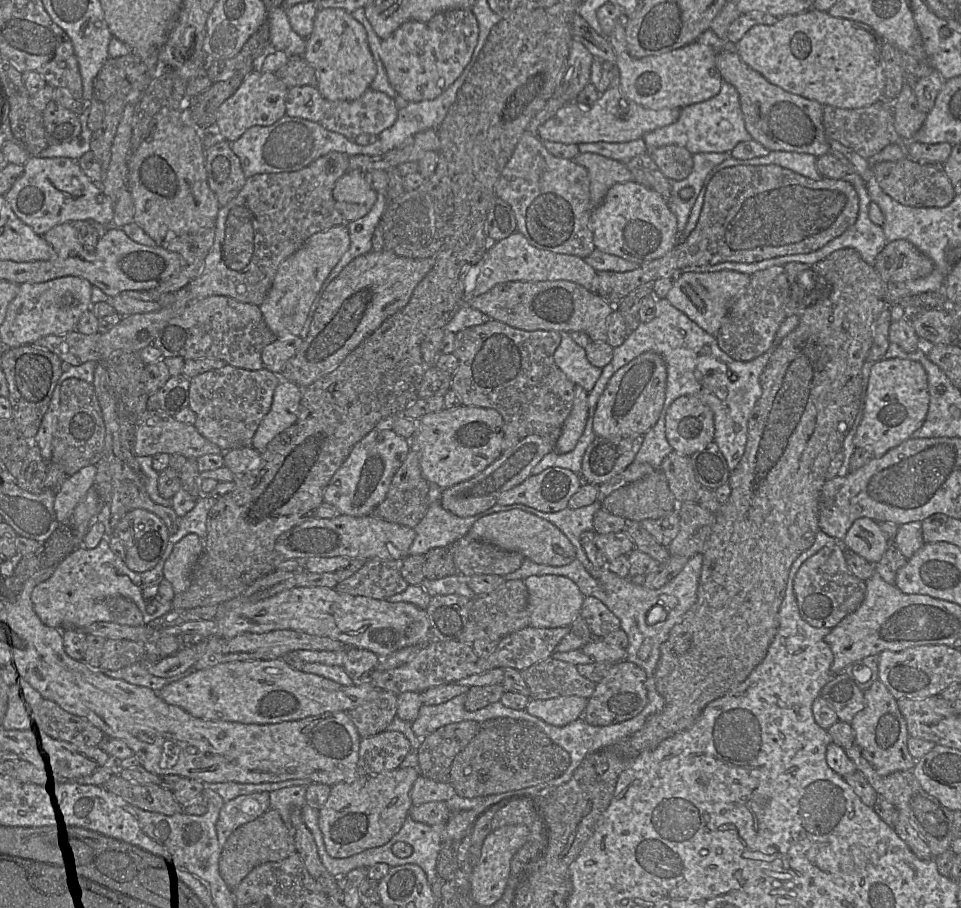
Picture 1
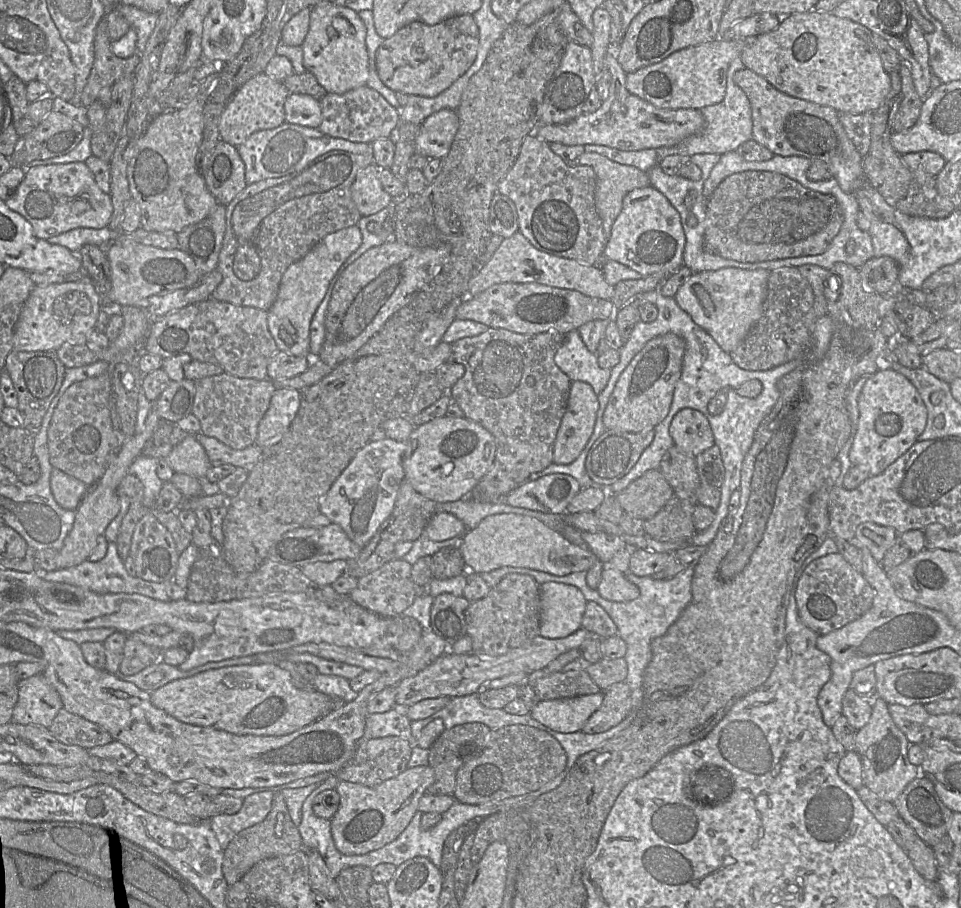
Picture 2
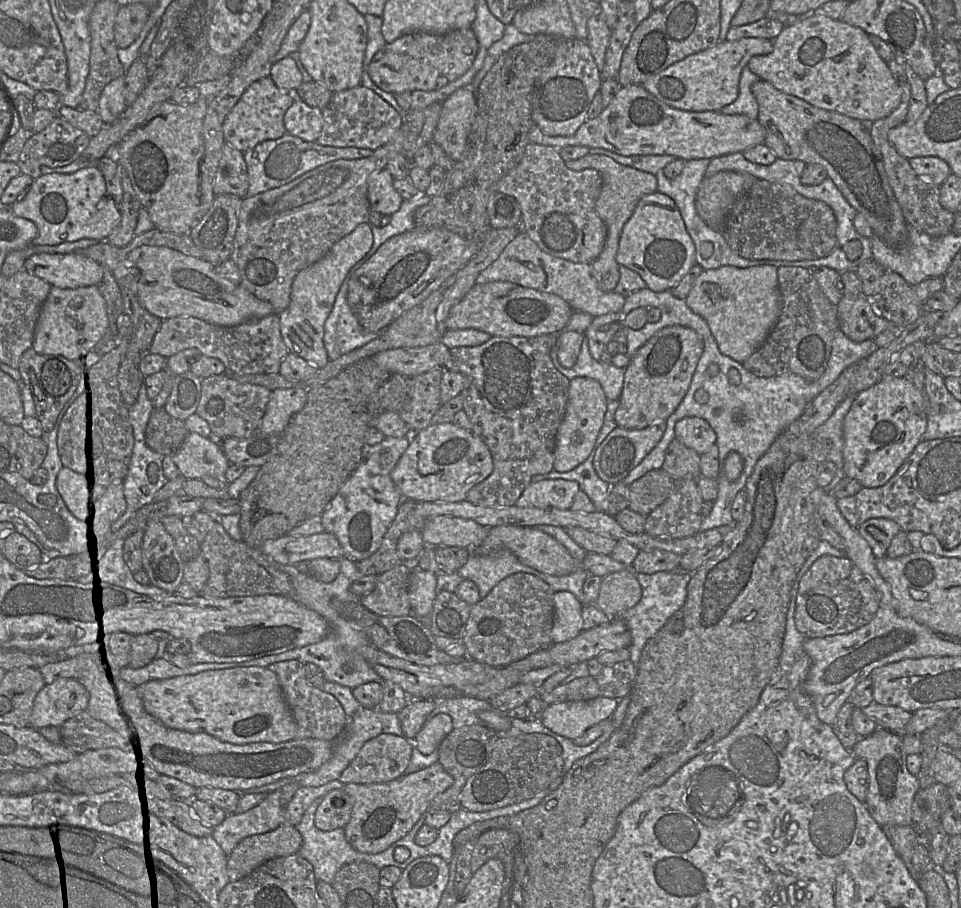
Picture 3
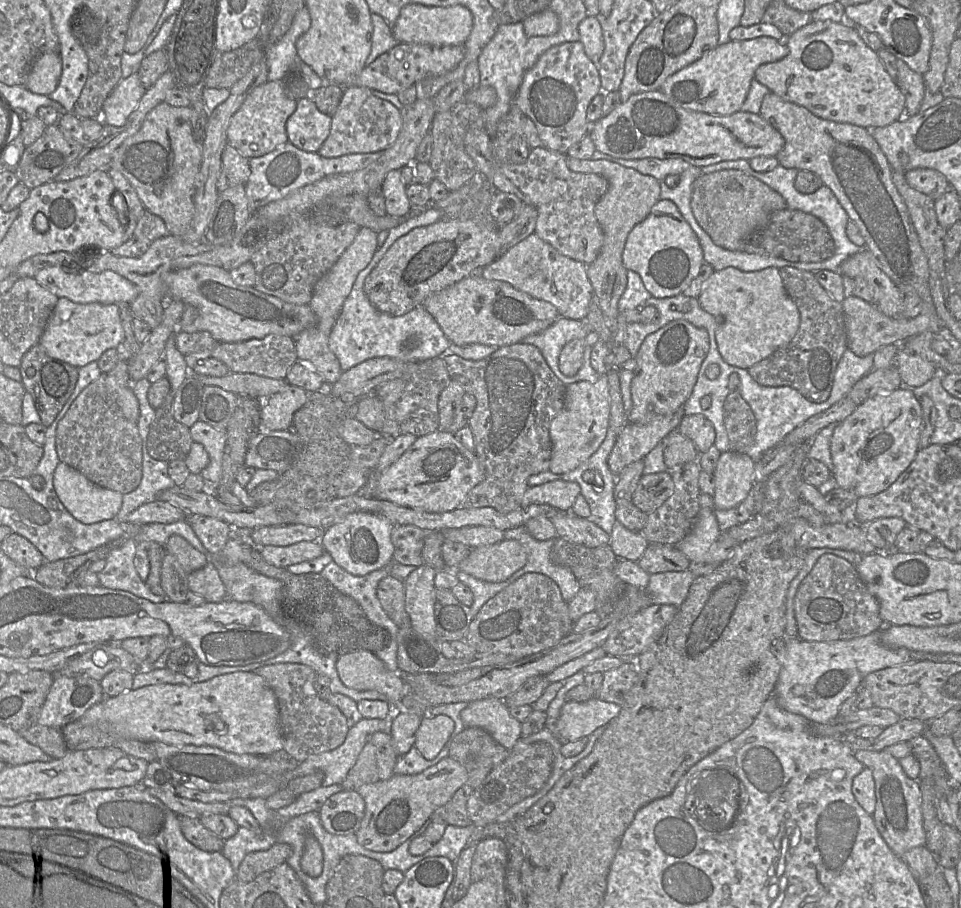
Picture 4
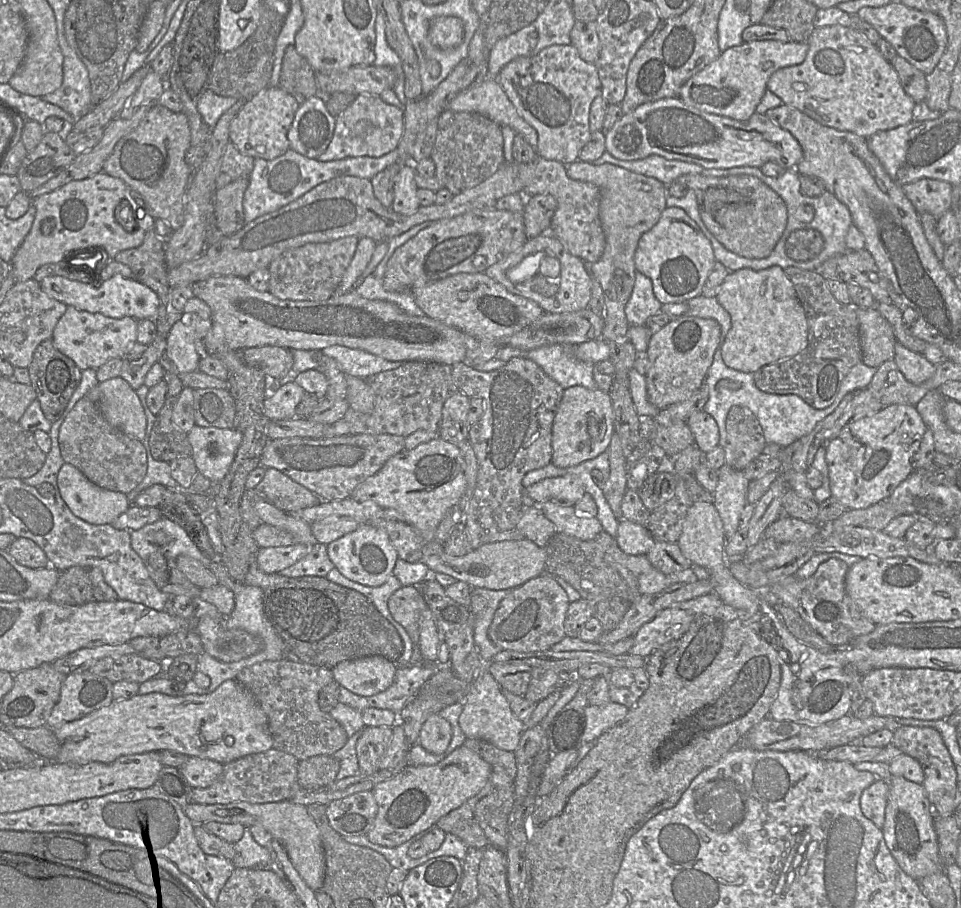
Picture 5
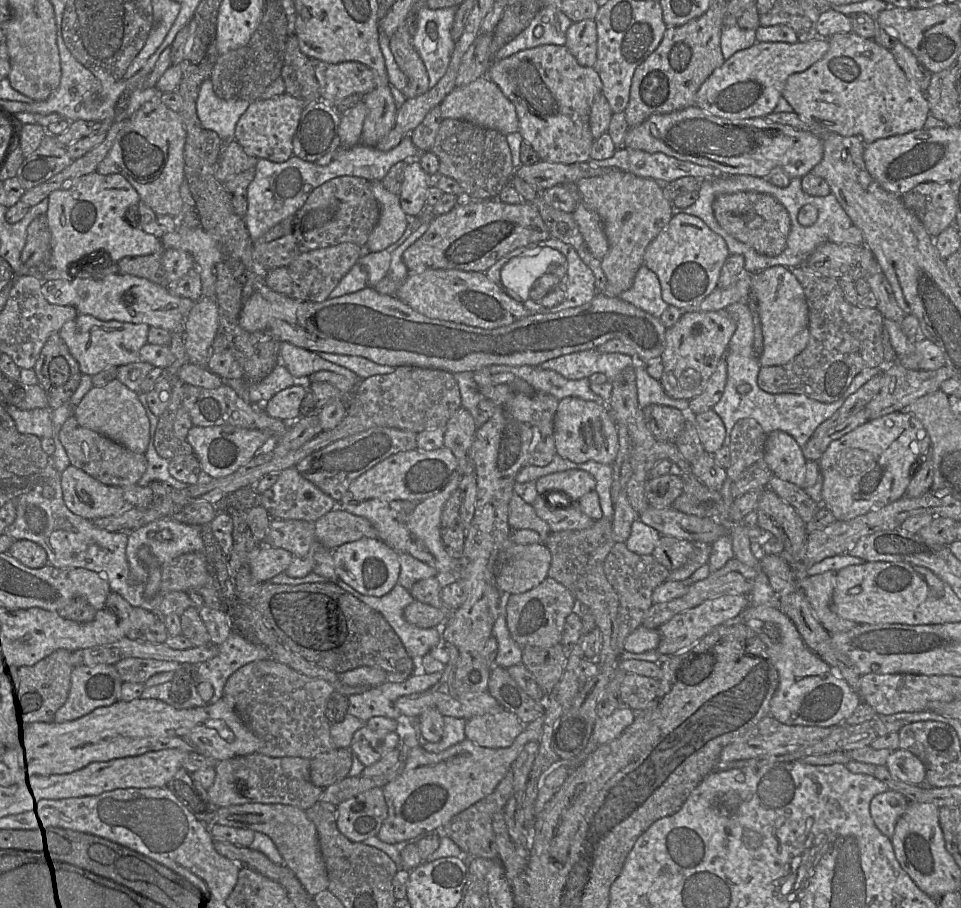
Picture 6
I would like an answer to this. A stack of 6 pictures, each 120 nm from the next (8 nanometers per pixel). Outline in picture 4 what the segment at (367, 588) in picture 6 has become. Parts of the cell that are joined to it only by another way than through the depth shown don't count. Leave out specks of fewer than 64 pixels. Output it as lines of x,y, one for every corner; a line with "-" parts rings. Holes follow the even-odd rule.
355,512
324,530
321,544
339,567
352,575
363,576
381,569
393,559
394,547
390,539
393,526
381,515

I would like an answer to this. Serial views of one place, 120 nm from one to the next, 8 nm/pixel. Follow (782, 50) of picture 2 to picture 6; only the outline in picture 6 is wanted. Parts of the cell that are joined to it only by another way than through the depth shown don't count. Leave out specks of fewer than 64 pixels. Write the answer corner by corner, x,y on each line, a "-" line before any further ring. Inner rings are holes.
854,32
835,34
828,42
829,50
823,58
807,70
790,75
782,91
782,97
800,119
825,132
858,136
865,145
924,127
929,115
925,93
909,81
889,50
878,45
873,39
863,38

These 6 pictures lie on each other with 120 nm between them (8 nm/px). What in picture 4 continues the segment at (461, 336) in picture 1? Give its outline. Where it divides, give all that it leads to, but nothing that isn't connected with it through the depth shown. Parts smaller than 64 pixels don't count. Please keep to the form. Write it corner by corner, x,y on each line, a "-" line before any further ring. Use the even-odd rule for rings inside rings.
517,342
498,347
489,356
478,361
461,358
449,351
443,358
450,378
476,398
476,407
468,426
474,437
475,454
484,470
484,479
472,488
461,507
491,507
501,513
520,509
529,487
528,478
550,468
552,442
549,428
553,418
563,408
566,385
550,369
540,350
527,343

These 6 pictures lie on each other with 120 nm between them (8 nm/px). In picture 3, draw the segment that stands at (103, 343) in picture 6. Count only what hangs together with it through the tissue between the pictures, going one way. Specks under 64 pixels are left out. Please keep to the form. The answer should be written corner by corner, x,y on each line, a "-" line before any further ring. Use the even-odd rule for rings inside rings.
98,286
51,287
36,323
32,349
41,355
60,355
78,362
98,354
108,328
107,304

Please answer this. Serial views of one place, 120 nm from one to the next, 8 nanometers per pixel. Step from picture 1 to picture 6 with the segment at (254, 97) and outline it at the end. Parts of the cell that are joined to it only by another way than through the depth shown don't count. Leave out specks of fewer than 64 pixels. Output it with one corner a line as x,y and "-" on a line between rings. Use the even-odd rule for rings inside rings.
286,93
253,101
236,123
234,140
249,156
275,163
285,162
293,155
292,140
298,128
301,113
301,103

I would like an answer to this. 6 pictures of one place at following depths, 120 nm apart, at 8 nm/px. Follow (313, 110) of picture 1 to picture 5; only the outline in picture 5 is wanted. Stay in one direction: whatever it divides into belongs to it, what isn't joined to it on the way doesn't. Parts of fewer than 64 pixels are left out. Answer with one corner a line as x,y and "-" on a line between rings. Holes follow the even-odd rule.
321,93
303,102
288,130
290,148
308,158
317,159
330,144
336,117
327,110

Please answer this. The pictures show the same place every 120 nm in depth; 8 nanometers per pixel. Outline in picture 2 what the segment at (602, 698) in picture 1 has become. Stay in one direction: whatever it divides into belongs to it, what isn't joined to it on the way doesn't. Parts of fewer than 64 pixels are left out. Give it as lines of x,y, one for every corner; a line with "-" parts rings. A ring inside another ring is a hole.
625,681
615,683
602,692
603,702
583,726
584,733
608,731
622,722
633,710
631,690

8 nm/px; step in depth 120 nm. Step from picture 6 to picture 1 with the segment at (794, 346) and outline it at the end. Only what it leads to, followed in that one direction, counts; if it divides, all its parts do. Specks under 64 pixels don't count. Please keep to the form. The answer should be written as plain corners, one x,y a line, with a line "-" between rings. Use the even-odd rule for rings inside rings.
730,270
683,273
669,290
666,299
699,327
715,336
732,303
749,282
750,275

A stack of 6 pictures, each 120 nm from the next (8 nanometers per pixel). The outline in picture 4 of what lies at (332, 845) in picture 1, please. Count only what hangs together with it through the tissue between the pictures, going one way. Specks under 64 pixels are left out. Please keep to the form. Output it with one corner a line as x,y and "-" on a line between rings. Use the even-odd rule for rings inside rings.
447,756
421,773
394,774
387,780
359,786
356,791
365,801
365,813
355,833
358,843
376,852
393,851
416,832
434,810
446,804
467,777
465,767

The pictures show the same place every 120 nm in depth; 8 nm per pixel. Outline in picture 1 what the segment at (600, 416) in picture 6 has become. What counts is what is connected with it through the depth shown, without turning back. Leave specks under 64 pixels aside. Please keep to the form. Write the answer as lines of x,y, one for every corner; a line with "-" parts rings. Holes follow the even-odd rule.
574,385
574,398
571,411
563,423
554,450
565,454
572,451
581,437
588,418
588,392

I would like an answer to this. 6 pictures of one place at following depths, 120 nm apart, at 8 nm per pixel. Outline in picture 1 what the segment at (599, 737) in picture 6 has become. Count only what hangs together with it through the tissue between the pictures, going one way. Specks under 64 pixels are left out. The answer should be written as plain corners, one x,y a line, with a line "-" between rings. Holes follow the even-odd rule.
561,696
551,699
530,699
526,711
547,724
566,726
583,716
588,699
580,696

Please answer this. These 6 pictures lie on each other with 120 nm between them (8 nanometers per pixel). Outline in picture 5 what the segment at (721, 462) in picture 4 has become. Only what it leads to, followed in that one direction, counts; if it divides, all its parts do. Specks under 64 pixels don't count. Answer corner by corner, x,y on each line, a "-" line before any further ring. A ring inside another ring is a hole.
726,463
718,470
718,485
714,491
714,505
723,521
726,543
740,527
742,511
747,504
750,481
743,470
736,470

